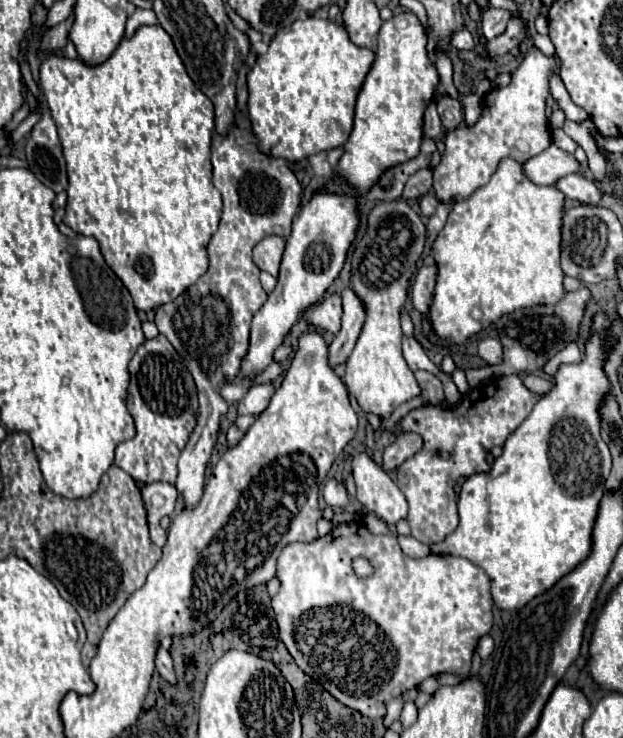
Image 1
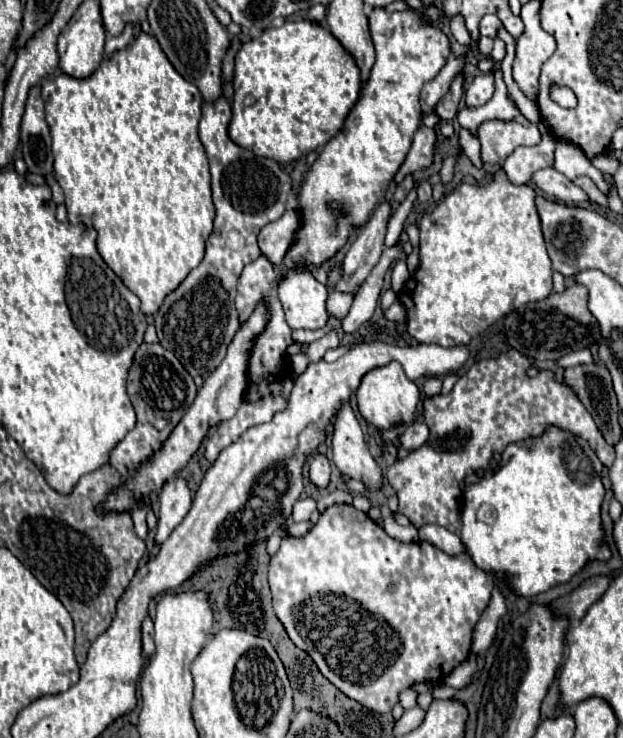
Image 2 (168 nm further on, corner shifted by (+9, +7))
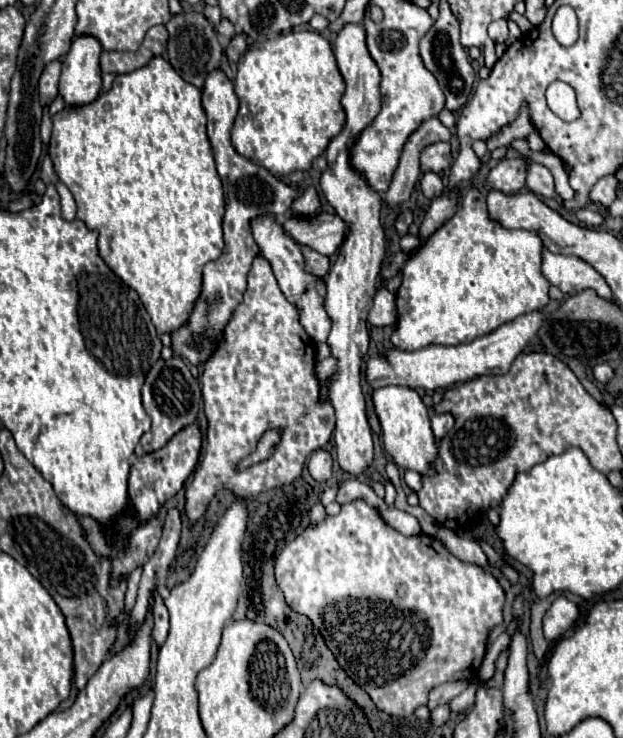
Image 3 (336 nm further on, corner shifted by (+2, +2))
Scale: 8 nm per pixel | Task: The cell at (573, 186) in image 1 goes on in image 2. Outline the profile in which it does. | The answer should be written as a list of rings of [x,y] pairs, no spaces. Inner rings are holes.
[[[546,167],[546,169],[540,169],[532,175],[532,183],[542,189],[548,197],[554,197],[558,201],[564,201],[564,203],[580,203],[580,201],[586,201],[588,195],[576,187],[566,175],[558,173],[554,167]]]

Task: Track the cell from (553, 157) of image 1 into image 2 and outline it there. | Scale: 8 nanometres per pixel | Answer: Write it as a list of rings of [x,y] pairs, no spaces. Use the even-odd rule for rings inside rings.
[[[544,135],[542,141],[534,147],[516,147],[502,165],[508,181],[514,185],[526,185],[532,179],[532,173],[542,167],[550,167],[554,161],[556,139]]]

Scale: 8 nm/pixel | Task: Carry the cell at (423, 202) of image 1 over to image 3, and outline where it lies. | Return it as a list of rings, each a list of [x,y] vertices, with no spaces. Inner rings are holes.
[[[425,174],[425,176],[421,178],[421,190],[423,190],[423,194],[425,194],[429,200],[437,198],[439,194],[443,194],[441,176],[439,176],[439,174]]]

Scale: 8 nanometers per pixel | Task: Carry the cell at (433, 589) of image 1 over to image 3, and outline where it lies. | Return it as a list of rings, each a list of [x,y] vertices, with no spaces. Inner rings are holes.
[[[355,500],[351,504],[341,506],[341,512],[337,516],[325,516],[325,520],[317,528],[305,530],[301,536],[297,536],[293,542],[289,542],[283,548],[283,552],[277,556],[275,580],[277,580],[277,586],[283,590],[285,600],[291,606],[291,610],[295,610],[297,614],[303,614],[305,618],[311,620],[315,630],[327,642],[327,648],[335,654],[343,672],[371,696],[371,700],[375,702],[375,706],[379,710],[387,712],[389,716],[411,716],[417,706],[427,704],[427,694],[437,684],[445,684],[445,682],[453,682],[453,680],[471,680],[479,672],[481,662],[485,658],[485,640],[487,640],[491,628],[503,620],[501,612],[503,612],[505,592],[503,592],[501,584],[497,582],[497,578],[493,578],[491,574],[485,574],[479,566],[461,562],[459,558],[451,556],[449,552],[445,552],[445,546],[441,542],[437,542],[433,536],[419,534],[419,536],[407,538],[407,536],[399,534],[397,530],[389,528],[381,520],[381,516],[371,506],[367,506],[363,500]]]

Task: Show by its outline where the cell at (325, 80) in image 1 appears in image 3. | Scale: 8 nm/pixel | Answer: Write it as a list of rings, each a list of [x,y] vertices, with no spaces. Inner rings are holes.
[[[313,30],[293,31],[275,40],[265,40],[259,48],[249,48],[237,64],[235,94],[239,98],[239,112],[231,130],[231,144],[241,156],[265,166],[277,176],[309,170],[311,162],[327,150],[331,138],[343,130],[343,122],[347,120],[341,106],[343,90],[343,74],[339,74],[329,40],[321,34]]]

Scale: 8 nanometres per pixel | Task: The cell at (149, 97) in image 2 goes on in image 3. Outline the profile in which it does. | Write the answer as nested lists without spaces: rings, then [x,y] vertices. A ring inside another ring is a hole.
[[[155,56],[155,58],[151,58],[151,62],[147,66],[137,68],[127,74],[119,74],[113,80],[111,90],[101,92],[93,102],[83,104],[83,106],[67,104],[59,114],[55,114],[53,116],[53,136],[51,136],[51,160],[53,160],[59,180],[71,190],[71,194],[77,202],[77,218],[83,220],[91,230],[99,232],[101,258],[127,286],[131,286],[139,294],[145,310],[149,312],[149,316],[157,328],[157,334],[165,334],[165,332],[171,334],[181,324],[185,324],[185,320],[201,292],[203,266],[211,260],[217,260],[223,250],[221,220],[223,220],[223,212],[225,212],[225,202],[223,202],[225,196],[223,196],[221,180],[215,170],[211,144],[209,144],[209,138],[205,132],[205,112],[201,108],[201,90],[195,88],[193,84],[185,82],[165,58]]]

